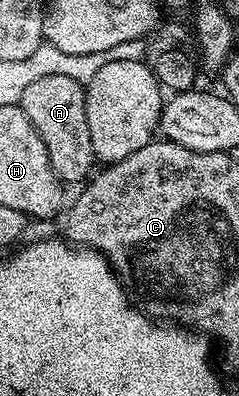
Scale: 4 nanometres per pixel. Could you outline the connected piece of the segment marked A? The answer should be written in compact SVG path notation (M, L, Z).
M50 75L28 85L18 101L18 106L22 107L25 117L29 117L33 129L37 129L41 141L45 141L49 165L53 165L53 173L64 185L82 184L92 174L91 166L97 163L93 139L89 137L89 120L85 117L86 96L84 84L73 77Z

